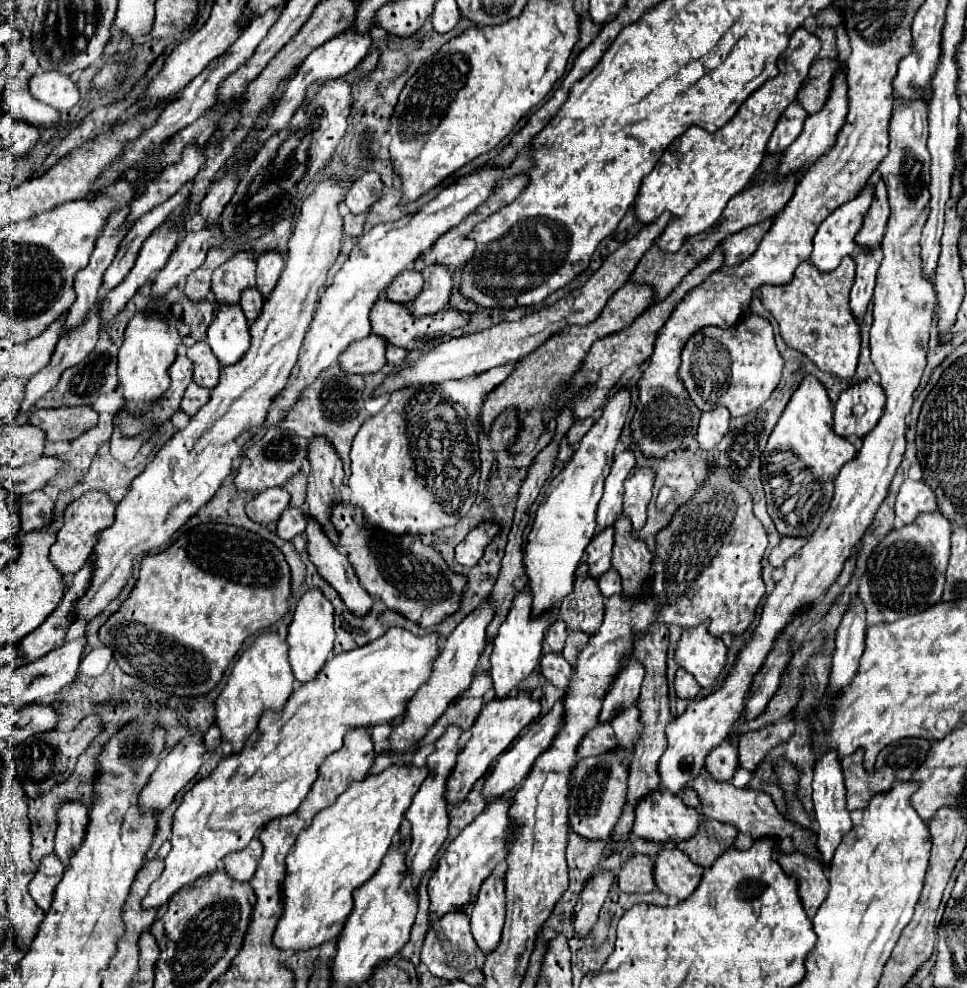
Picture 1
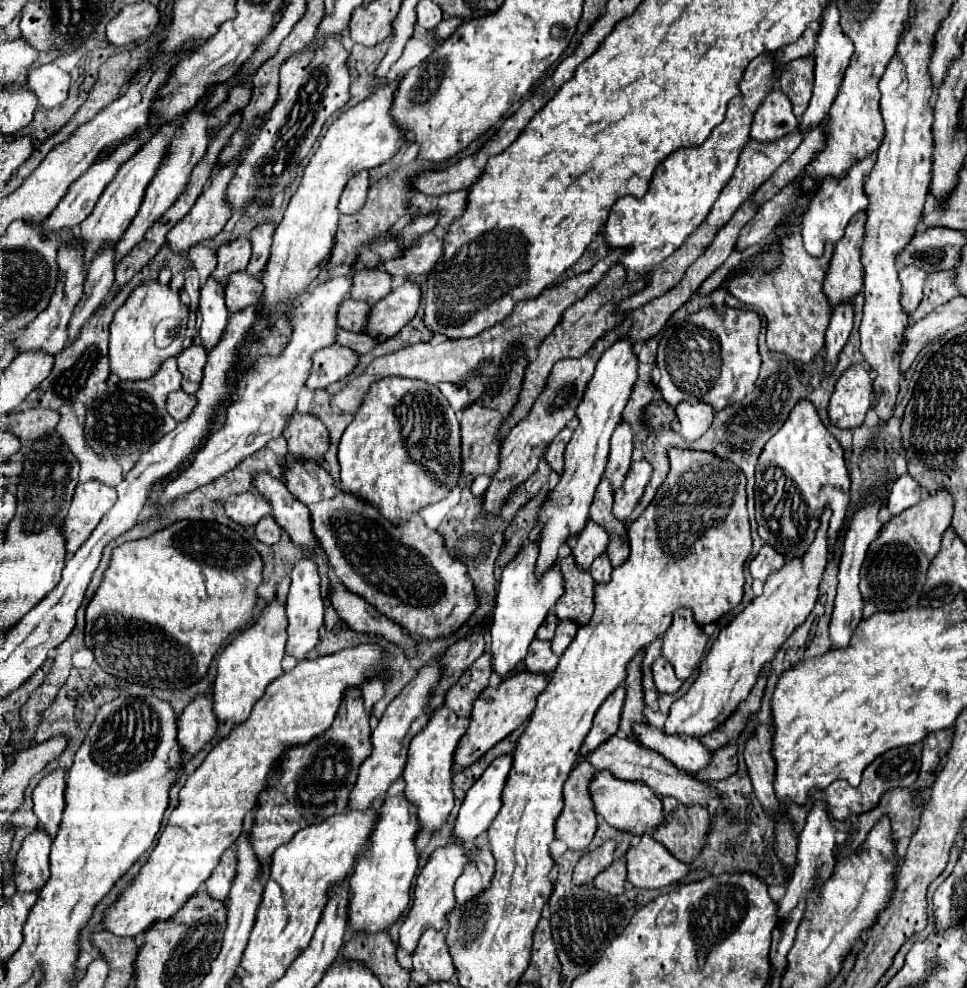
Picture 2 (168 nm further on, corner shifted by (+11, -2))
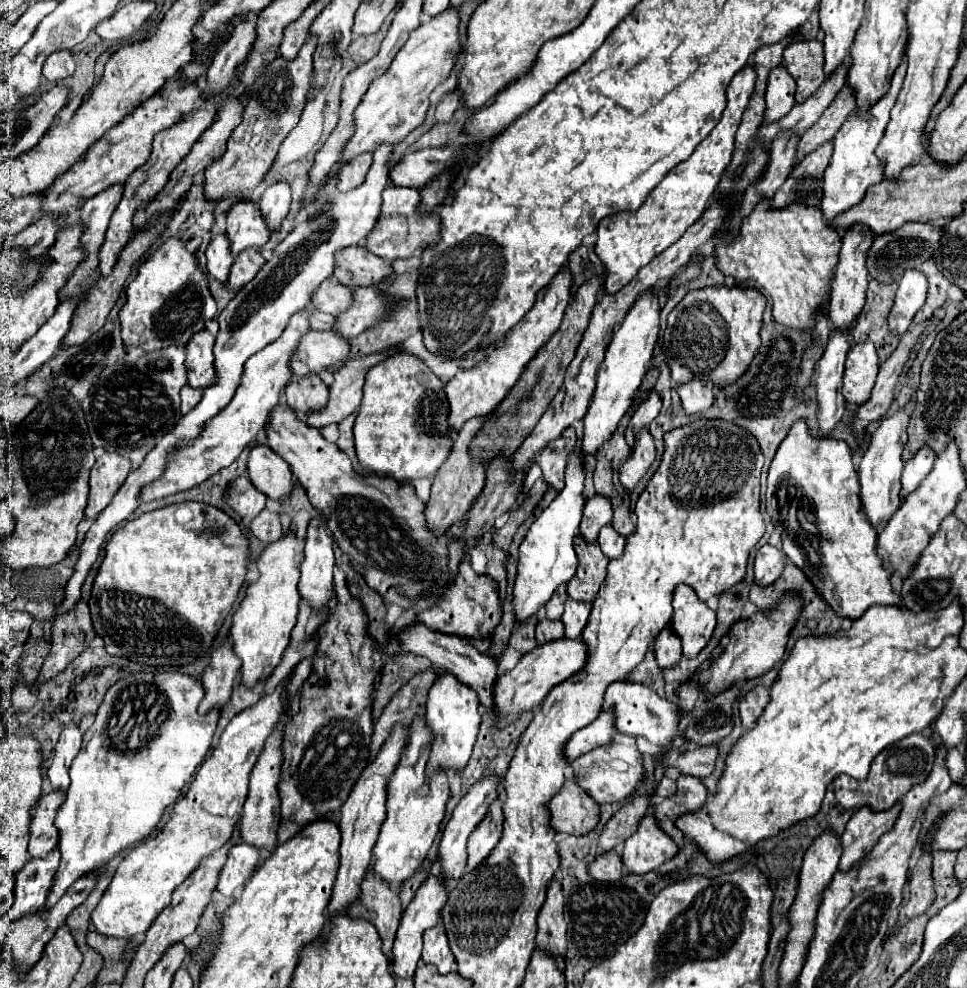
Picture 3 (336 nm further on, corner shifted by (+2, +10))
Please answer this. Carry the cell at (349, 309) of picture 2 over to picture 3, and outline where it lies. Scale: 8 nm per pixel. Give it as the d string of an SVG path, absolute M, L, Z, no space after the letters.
M324 281L320 285L320 291L316 291L312 295L312 303L322 313L340 315L340 313L348 311L348 307L352 305L352 289L346 285L340 285L340 283Z

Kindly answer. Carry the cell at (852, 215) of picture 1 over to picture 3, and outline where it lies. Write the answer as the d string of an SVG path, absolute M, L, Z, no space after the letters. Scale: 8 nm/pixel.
M906 61L900 63L900 67L894 71L892 77L892 87L888 91L888 95L884 95L872 109L870 113L874 115L872 121L864 121L856 115L850 115L846 119L846 123L840 127L840 131L834 137L834 157L824 173L824 193L822 193L822 201L820 201L820 209L826 217L826 221L830 223L830 219L834 219L836 215L848 211L848 207L854 207L856 203L860 203L868 191L868 187L876 185L882 181L882 163L878 161L878 157L874 155L874 149L878 147L880 139L884 137L888 119L890 119L890 111L896 103L896 95L902 87L906 75Z

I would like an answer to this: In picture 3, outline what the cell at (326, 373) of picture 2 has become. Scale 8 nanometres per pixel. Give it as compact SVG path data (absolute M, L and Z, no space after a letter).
M308 331L298 343L292 355L292 371L300 377L310 373L320 373L336 363L346 363L350 359L350 343L342 339L336 331Z

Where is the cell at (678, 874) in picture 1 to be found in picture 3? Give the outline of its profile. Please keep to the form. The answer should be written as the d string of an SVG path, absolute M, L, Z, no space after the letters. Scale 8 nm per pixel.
M652 813L644 815L638 831L624 843L622 861L630 873L644 875L654 871L678 853L678 845L660 831Z

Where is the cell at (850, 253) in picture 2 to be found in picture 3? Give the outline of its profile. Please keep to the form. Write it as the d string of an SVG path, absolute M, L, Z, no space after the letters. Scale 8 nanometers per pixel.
M862 223L852 225L850 229L846 229L844 237L842 237L842 249L840 249L840 259L836 265L836 273L832 279L832 293L830 293L830 305L828 305L828 315L832 321L834 329L844 329L844 327L852 327L852 323L856 321L856 315L860 313L864 299L866 299L866 289L868 289L868 269L866 269L866 257L868 257L868 249L874 243L874 235L868 227L864 227Z

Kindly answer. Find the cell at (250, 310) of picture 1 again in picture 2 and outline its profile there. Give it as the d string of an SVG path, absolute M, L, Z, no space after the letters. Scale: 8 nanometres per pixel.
M237 271L227 279L225 303L229 313L255 303L261 295L263 295L263 283L257 277L249 275L247 271Z

